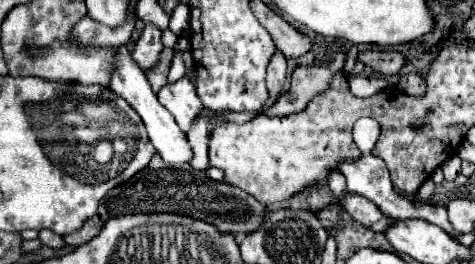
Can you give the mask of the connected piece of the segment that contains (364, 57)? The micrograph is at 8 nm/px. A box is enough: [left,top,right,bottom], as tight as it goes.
[356,51,406,77]

